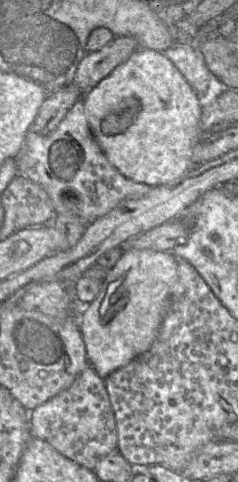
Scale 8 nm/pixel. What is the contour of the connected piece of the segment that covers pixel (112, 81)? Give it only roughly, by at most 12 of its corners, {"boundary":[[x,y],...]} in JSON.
{"boundary":[[138,49],[85,93],[107,159],[150,187],[198,164],[199,98]]}

